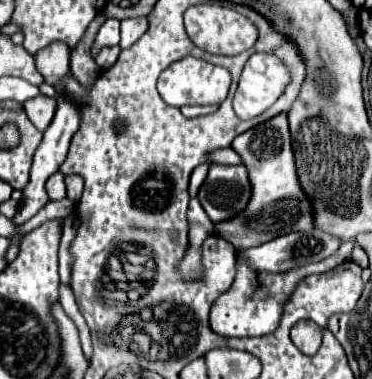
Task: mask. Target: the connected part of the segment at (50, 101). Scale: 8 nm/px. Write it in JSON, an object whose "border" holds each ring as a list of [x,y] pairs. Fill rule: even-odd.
{"border":[[[38,95],[32,101],[24,103],[24,111],[28,115],[28,119],[36,125],[36,129],[44,131],[56,111],[56,99],[54,97],[46,97],[46,95]]]}

